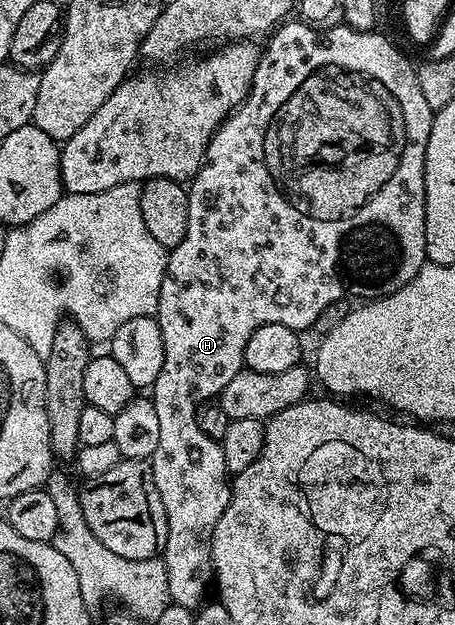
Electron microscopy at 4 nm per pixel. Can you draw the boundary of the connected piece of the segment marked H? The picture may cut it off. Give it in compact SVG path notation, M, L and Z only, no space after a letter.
M286 21L281 24L269 36L270 44L265 48L261 48L258 57L258 68L252 77L252 85L250 86L250 93L246 100L239 105L234 111L230 112L230 118L224 120L220 125L220 129L214 135L212 141L206 147L206 158L202 167L194 174L193 179L188 183L188 229L184 233L184 241L180 241L180 245L176 245L168 255L166 260L166 272L164 273L164 281L160 285L160 301L158 302L158 313L156 320L159 325L160 335L163 337L164 361L160 368L159 376L156 377L152 386L152 398L156 405L156 418L160 421L160 442L156 445L156 453L150 456L148 462L154 480L156 481L156 489L160 493L160 501L164 501L164 513L168 521L168 537L161 544L160 557L164 561L164 565L168 569L168 593L170 594L170 601L172 603L179 603L191 609L198 609L203 606L204 600L207 598L206 590L211 590L212 580L214 579L214 558L210 550L212 549L212 533L216 529L216 521L220 521L220 517L224 517L224 509L230 500L231 484L228 482L228 472L224 465L224 453L222 452L222 445L219 440L212 438L208 433L204 433L204 429L200 429L198 424L198 408L201 404L213 400L215 397L222 394L224 385L228 385L228 381L232 381L232 377L236 377L236 373L244 370L242 362L242 354L248 345L248 337L252 337L252 333L256 329L260 329L260 325L268 325L269 323L283 323L288 325L288 329L297 331L299 333L305 332L305 327L310 327L326 310L329 309L333 303L338 303L346 294L363 295L362 299L366 301L380 300L381 297L396 293L398 289L404 288L408 285L417 271L424 266L428 260L426 258L426 198L424 197L424 161L426 160L426 150L428 149L428 133L432 133L432 121L434 120L434 111L428 105L428 101L424 101L424 93L420 93L420 81L418 80L418 73L415 64L409 63L406 60L404 52L398 48L397 42L390 42L386 39L385 34L379 33L377 30L372 31L358 31L355 27L341 26L333 27L330 31L317 31L308 26L307 23L301 21Z

